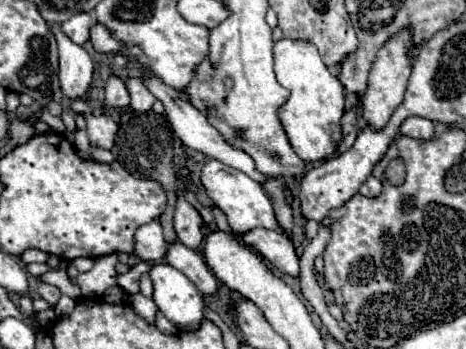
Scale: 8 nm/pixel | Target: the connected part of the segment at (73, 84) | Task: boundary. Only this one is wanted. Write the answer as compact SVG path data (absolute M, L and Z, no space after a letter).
M51 24L51 30L57 38L59 46L59 80L61 90L69 98L81 98L93 78L93 60L87 50L79 44L73 44L63 32L59 24Z

